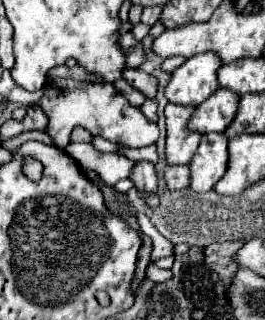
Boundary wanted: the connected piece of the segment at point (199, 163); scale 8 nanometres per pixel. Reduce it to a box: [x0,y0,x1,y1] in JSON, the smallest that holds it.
[190,133,228,191]

